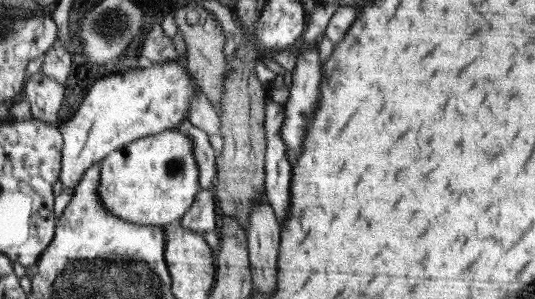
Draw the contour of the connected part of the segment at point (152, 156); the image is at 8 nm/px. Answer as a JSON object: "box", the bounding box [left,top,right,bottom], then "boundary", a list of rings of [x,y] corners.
{"box":[98,129,201,226],"boundary":[[[167,129],[131,142],[100,163],[98,193],[113,216],[143,226],[179,224],[201,188],[193,142],[179,129]]]}

